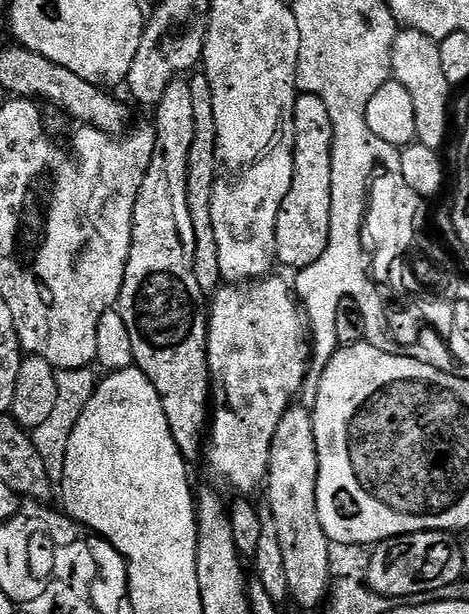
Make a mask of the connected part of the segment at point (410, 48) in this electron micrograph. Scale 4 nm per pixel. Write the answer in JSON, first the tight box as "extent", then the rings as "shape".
{"extent":[390,29,449,151],"shape":[[[403,29],[391,46],[390,74],[409,93],[415,114],[415,138],[429,149],[439,151],[447,139],[447,90],[449,84],[441,69],[441,55],[436,40],[419,31]]]}

